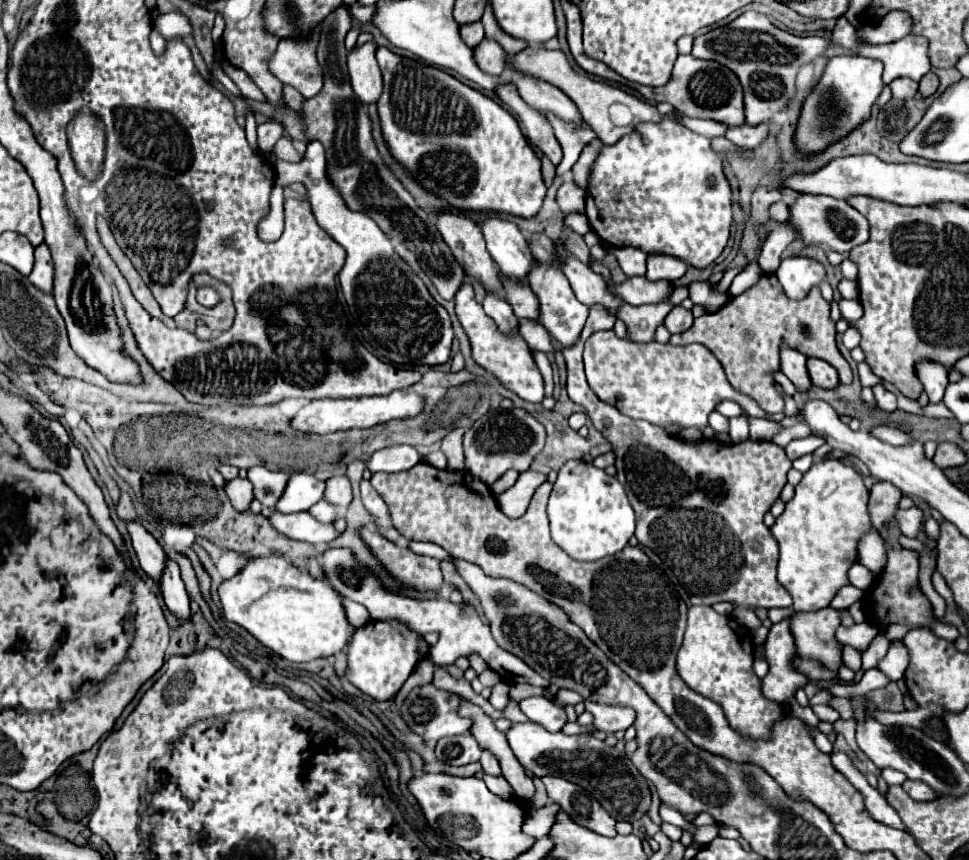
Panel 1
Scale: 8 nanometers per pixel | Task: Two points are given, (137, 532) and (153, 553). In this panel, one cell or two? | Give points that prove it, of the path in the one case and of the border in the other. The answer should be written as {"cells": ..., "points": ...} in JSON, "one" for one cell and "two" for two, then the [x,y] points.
{"cells":"one","points":[[147,543]]}

